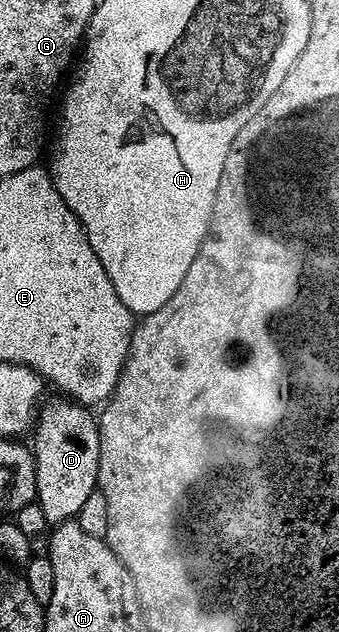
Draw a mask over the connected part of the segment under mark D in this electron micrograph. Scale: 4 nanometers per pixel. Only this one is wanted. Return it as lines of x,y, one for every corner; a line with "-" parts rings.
57,397
54,403
40,408
35,415
37,440
31,443
35,481
36,503
43,509
50,525
76,520
79,509
83,509
87,497
98,490
99,441
101,428
88,406
68,397

